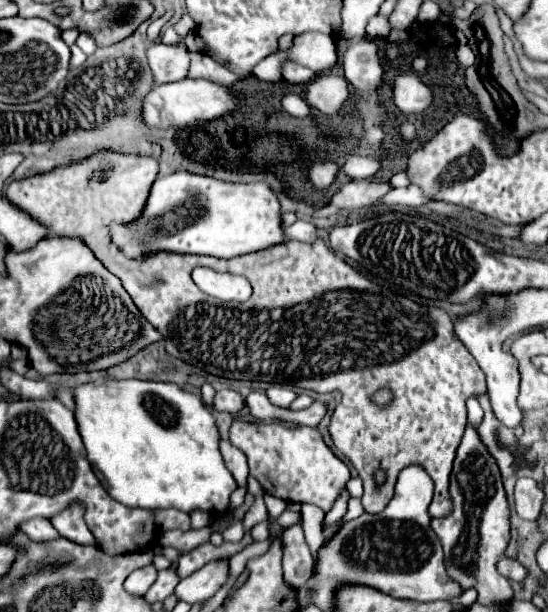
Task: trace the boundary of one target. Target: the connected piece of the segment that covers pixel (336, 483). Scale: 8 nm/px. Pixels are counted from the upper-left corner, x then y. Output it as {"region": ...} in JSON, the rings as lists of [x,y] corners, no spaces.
{"region":[[[234,421],[230,441],[248,457],[250,475],[258,479],[266,493],[286,503],[312,503],[328,513],[350,479],[348,467],[328,449],[322,435],[314,427],[284,427],[282,423],[254,425]]]}

